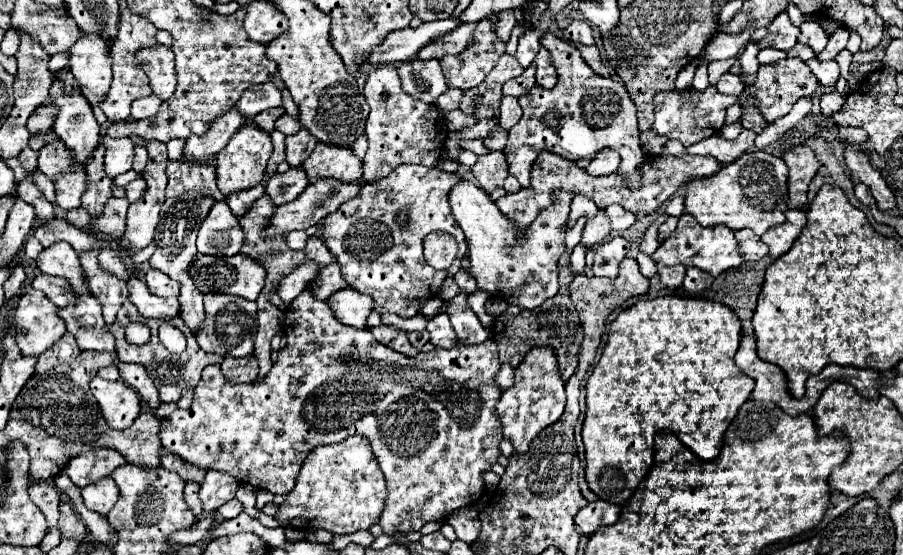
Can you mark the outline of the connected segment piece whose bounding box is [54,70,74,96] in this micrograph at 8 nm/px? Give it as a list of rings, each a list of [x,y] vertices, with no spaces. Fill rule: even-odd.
[[[60,70],[54,74],[56,80],[60,80],[64,84],[64,94],[68,96],[68,92],[74,92],[74,76],[68,70]]]

